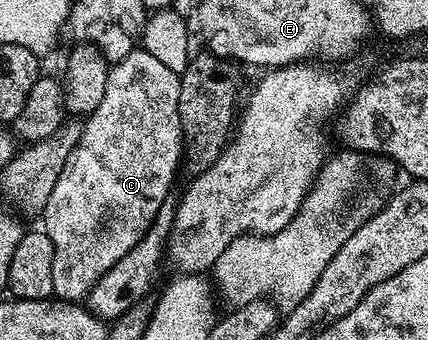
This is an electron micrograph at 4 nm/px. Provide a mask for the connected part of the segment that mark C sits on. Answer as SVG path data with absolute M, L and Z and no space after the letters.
M134 50L110 67L103 102L84 121L82 137L67 158L43 213L43 231L51 238L55 250L55 270L51 270L51 276L56 299L84 301L95 282L146 236L159 210L170 199L169 187L177 163L183 160L180 89L180 75L167 70L155 54L144 50Z

